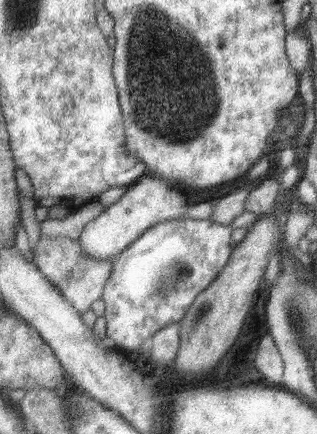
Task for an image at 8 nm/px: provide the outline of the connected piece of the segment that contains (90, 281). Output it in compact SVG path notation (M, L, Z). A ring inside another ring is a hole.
M44 236L35 247L35 263L42 269L42 273L50 278L64 297L74 304L74 307L84 314L105 295L106 286L114 273L116 258L110 260L94 260L88 256L81 242L70 237L48 238Z

